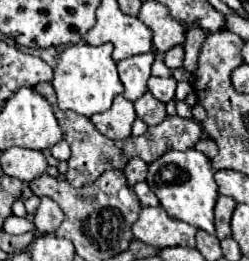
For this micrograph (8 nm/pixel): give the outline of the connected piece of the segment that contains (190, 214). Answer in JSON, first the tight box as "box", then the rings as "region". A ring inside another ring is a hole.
{"box":[146,149,218,233],"region":[[[196,149],[166,151],[160,159],[150,163],[146,183],[156,193],[160,205],[166,209],[166,213],[172,219],[178,219],[198,229],[204,229],[208,233],[214,233],[214,203],[218,197],[218,185],[214,181],[210,159],[204,153]]]}

